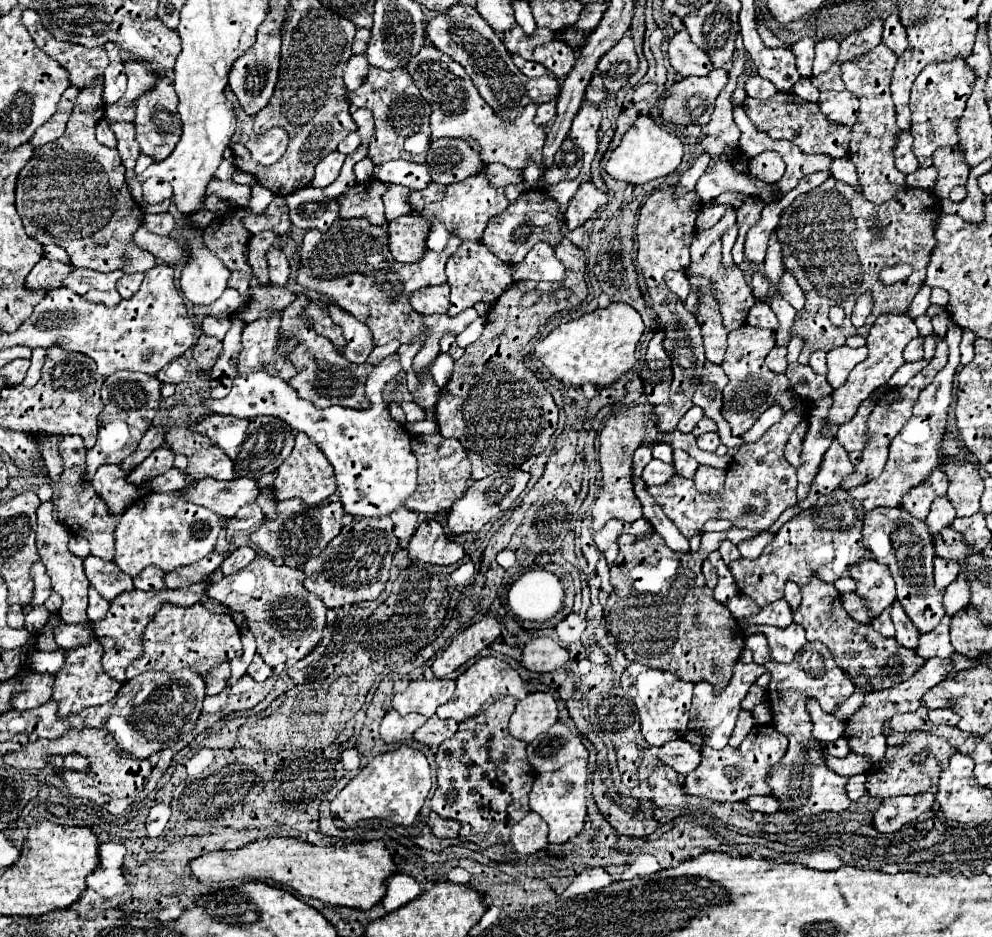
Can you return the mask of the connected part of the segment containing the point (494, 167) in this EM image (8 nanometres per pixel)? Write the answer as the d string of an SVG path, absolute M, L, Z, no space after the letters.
M490 164L484 168L486 172L486 178L488 182L498 188L498 186L508 186L508 184L516 184L516 182L522 182L524 180L524 174L522 172L514 172L502 164Z

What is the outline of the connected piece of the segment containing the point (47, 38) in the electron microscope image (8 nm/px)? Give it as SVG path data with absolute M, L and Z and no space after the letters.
M26 10L22 14L22 24L28 28L32 40L38 48L42 48L48 56L58 60L70 74L70 84L78 88L90 88L96 76L104 74L108 66L108 56L104 48L84 48L80 44L58 42L40 22L40 14L36 10Z

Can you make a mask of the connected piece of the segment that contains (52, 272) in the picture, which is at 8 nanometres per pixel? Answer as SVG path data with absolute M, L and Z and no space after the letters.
M46 256L32 268L32 272L26 276L26 288L28 290L56 290L62 286L64 278L70 276L74 268L70 264L48 260Z

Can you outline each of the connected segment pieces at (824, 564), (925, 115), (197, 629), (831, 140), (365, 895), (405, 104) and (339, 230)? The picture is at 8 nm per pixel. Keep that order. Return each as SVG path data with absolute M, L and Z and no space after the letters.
M840 488L826 496L820 496L812 508L800 512L796 518L780 528L774 540L766 544L760 558L740 558L730 564L730 572L736 578L738 590L750 596L756 604L770 604L784 598L786 582L796 582L798 586L804 586L812 578L818 578L832 584L838 578L846 576L852 564L868 556L862 542L864 514L866 510L862 508L862 504Z
M952 60L942 64L928 64L916 78L910 96L910 110L912 110L912 136L914 146L912 152L920 160L922 166L932 164L932 154L936 148L942 146L956 146L958 144L958 120L962 118L966 100L972 92L974 72L964 66L964 60Z
M164 604L156 618L148 624L144 632L144 656L128 666L126 680L132 680L150 670L176 672L182 668L190 668L198 672L202 678L218 668L222 662L228 662L242 654L240 630L232 622L228 614L214 614L206 610L202 604L194 604L192 608L178 608L172 604Z
M778 92L768 100L746 98L742 106L750 116L750 120L770 138L790 140L806 154L827 154L831 158L844 158L849 154L848 143L851 139L852 127L842 124L832 125L814 102L804 102L800 98L792 98L792 94Z
M298 838L256 840L238 850L206 852L190 862L192 874L206 886L218 882L280 882L300 896L316 898L334 906L370 910L386 896L386 880L398 872L390 852L380 840L348 846L314 846Z
M370 68L366 82L348 94L348 100L354 108L370 108L376 122L374 140L368 146L368 158L374 164L382 164L388 160L408 160L422 164L426 160L426 152L430 146L430 106L422 100L412 76L408 70L378 70Z
M338 218L326 232L308 230L304 234L304 244L300 250L302 266L296 282L306 290L314 290L326 298L334 298L338 306L342 306L342 310L350 312L354 318L364 322L372 330L376 346L382 346L394 338L398 338L402 344L408 344L424 328L428 328L430 340L426 346L430 346L432 350L428 350L428 358L422 358L422 354L418 354L420 358L414 358L414 370L418 374L424 374L426 366L440 354L438 346L440 338L436 338L436 334L438 336L444 336L446 332L460 334L468 324L479 317L474 307L467 308L454 317L440 314L422 316L412 310L408 300L408 292L414 292L422 286L440 285L447 281L446 262L458 250L460 244L462 240L450 236L442 252L428 250L420 262L402 264L390 256L388 228L374 228L364 218L350 218L350 220Z

